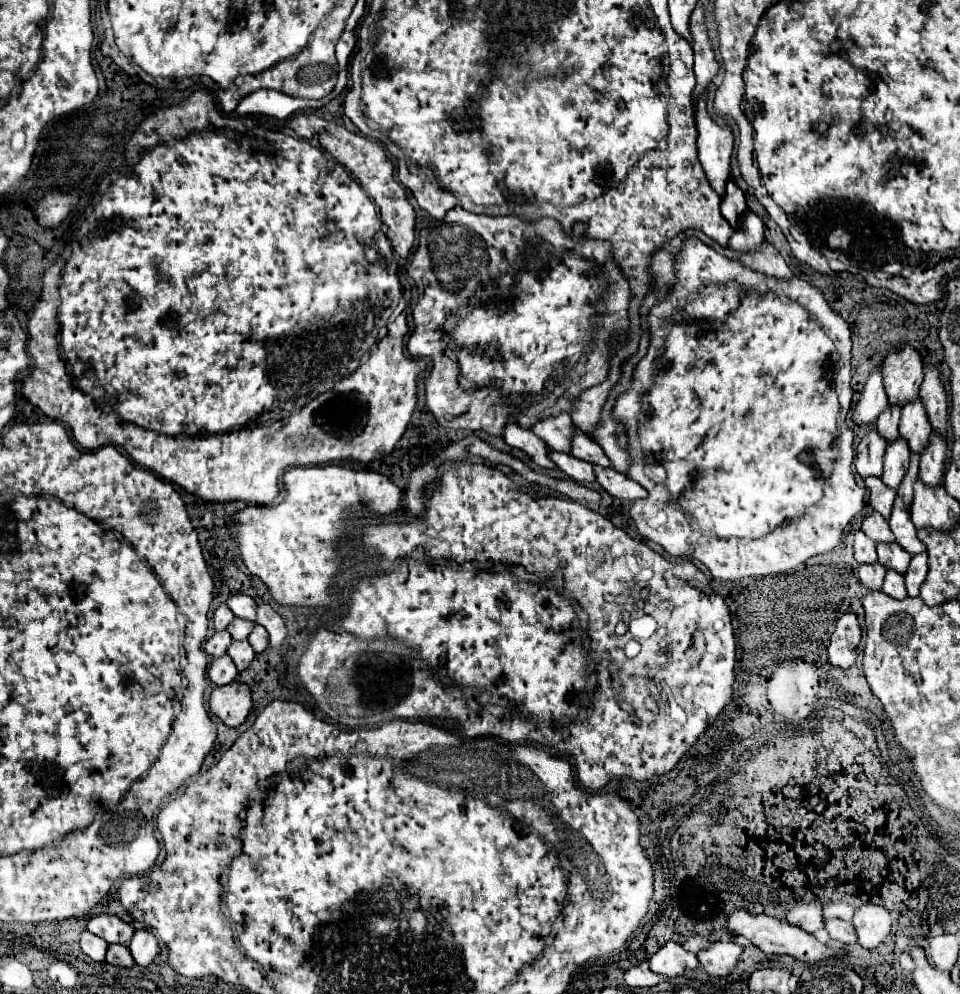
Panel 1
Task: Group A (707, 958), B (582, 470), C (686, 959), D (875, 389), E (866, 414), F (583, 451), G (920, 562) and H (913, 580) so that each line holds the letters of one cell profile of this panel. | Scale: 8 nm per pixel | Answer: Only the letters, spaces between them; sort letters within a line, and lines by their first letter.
A
B
C
D E
F
G H

